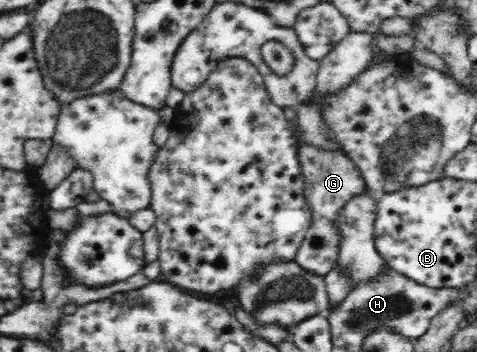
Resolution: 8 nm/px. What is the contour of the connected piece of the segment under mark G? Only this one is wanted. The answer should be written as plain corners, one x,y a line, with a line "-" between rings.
302,141
298,143
299,163
306,184
306,194
311,205
312,224
294,259
302,270
325,277
337,266
337,243
340,242
340,233
334,229
334,220
352,196
366,192
366,181
357,166
342,149
328,151
328,149
314,147
310,143
302,143

